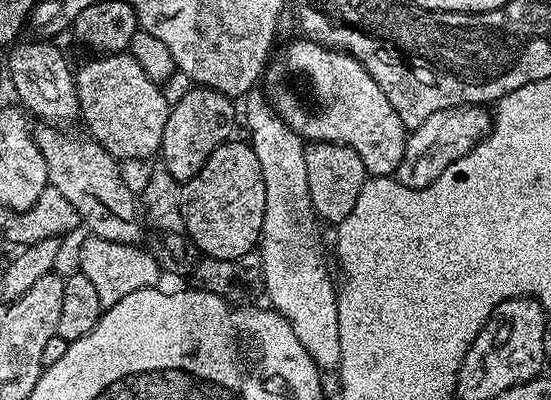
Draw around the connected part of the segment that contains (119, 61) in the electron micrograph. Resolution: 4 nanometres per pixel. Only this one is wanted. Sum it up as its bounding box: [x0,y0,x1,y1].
[75,52,169,160]

